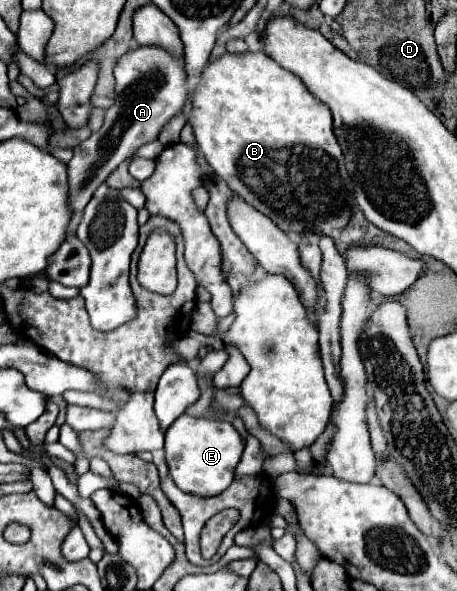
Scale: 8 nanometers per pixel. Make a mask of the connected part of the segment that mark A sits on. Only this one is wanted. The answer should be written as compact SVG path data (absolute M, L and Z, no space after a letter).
M137 46L123 54L115 68L115 104L107 108L101 130L93 132L75 148L69 166L69 204L73 212L81 212L91 200L93 192L107 180L107 176L143 144L157 140L163 126L177 116L187 102L187 72L185 56L175 58L161 46Z

